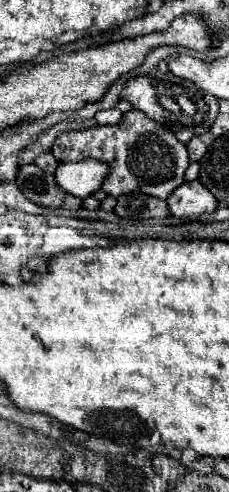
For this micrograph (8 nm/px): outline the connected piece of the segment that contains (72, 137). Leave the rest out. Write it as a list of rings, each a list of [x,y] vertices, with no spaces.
[[[128,112],[118,126],[96,126],[80,132],[64,132],[56,138],[52,154],[60,162],[76,162],[80,158],[100,158],[110,164],[112,176],[104,180],[104,188],[110,196],[122,196],[130,192],[144,192],[156,198],[168,198],[174,188],[184,182],[184,170],[188,168],[188,150],[166,128],[156,126],[144,112]]]

